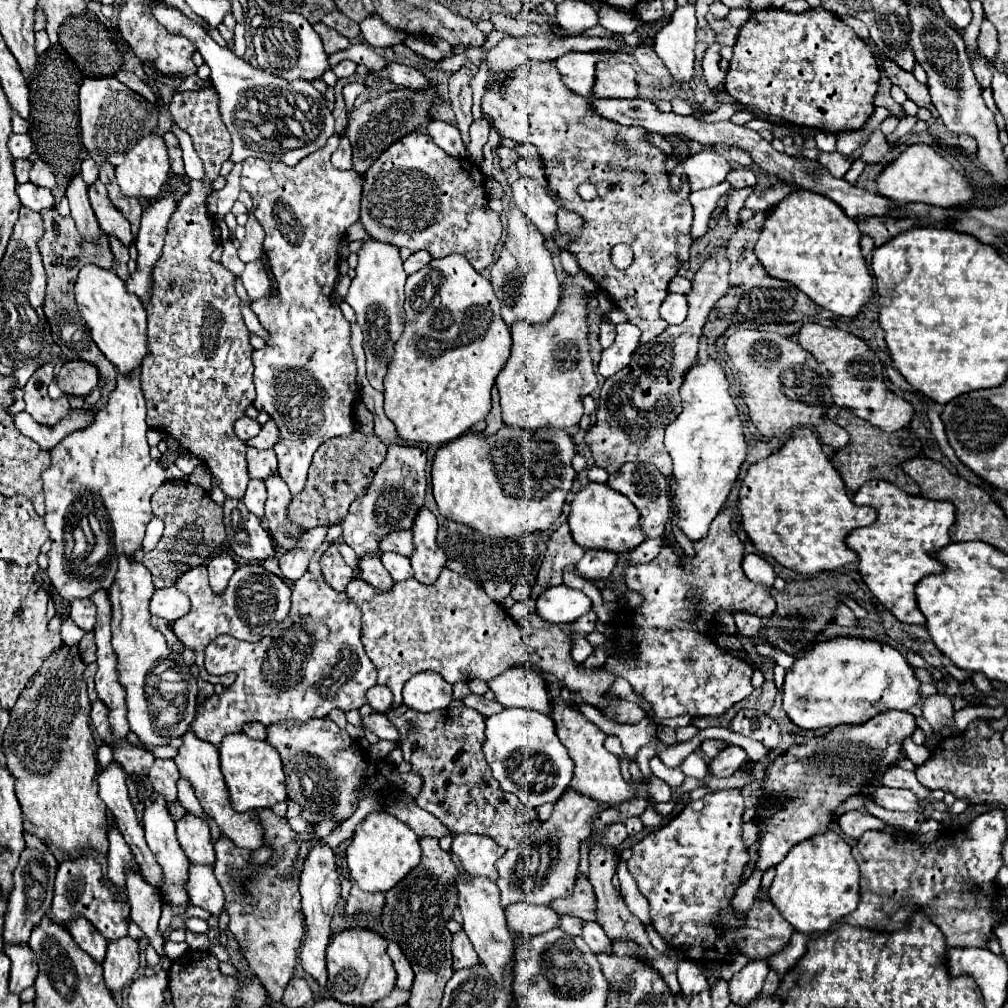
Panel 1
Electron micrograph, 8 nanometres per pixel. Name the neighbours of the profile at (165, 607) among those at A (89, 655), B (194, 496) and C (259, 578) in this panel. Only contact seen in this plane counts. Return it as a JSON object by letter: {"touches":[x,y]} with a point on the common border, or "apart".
{"A":"apart","B":{"touches":[164,587]},"C":{"touches":[189,600]}}

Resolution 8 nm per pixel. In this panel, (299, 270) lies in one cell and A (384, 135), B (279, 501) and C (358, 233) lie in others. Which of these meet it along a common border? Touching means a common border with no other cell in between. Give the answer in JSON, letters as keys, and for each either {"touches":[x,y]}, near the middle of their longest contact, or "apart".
{"A":{"touches":[356,173]},"B":{"touches":[285,484]},"C":{"touches":[349,226]}}

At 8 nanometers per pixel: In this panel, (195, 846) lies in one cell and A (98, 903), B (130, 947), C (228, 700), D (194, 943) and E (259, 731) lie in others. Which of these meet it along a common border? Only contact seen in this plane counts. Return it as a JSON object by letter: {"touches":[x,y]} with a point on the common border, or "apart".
{"A":"apart","B":"apart","C":"apart","D":"apart","E":"apart"}

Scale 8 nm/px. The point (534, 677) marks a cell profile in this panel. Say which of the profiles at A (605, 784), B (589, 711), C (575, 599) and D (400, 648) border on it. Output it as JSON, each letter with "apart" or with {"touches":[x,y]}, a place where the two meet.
{"A":{"touches":[550,706]},"B":"apart","C":"apart","D":{"touches":[513,666]}}

